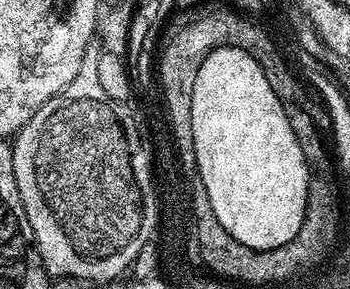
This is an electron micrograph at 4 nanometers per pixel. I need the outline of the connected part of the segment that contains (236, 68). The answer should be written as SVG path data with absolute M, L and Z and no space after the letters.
M229 44L212 49L195 75L191 96L191 134L198 173L219 226L243 246L271 252L300 236L309 194L309 164L291 130L286 105L271 88L252 54Z

